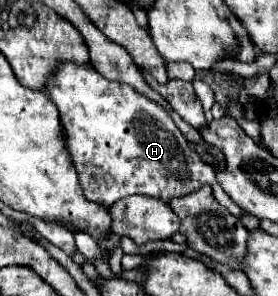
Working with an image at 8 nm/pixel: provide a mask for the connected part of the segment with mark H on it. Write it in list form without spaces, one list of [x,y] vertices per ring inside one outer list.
[[[65,62],[49,80],[47,92],[55,102],[55,106],[59,108],[61,122],[67,132],[67,146],[75,162],[75,170],[79,174],[79,182],[83,186],[87,200],[99,202],[103,206],[111,206],[119,198],[143,194],[169,204],[173,198],[193,194],[201,186],[209,184],[213,188],[215,199],[223,207],[236,217],[241,214],[241,208],[217,184],[215,170],[209,168],[205,162],[201,162],[195,146],[189,146],[189,142],[185,142],[185,136],[177,130],[173,120],[155,102],[137,94],[131,86],[103,78],[93,66],[77,66]]]

